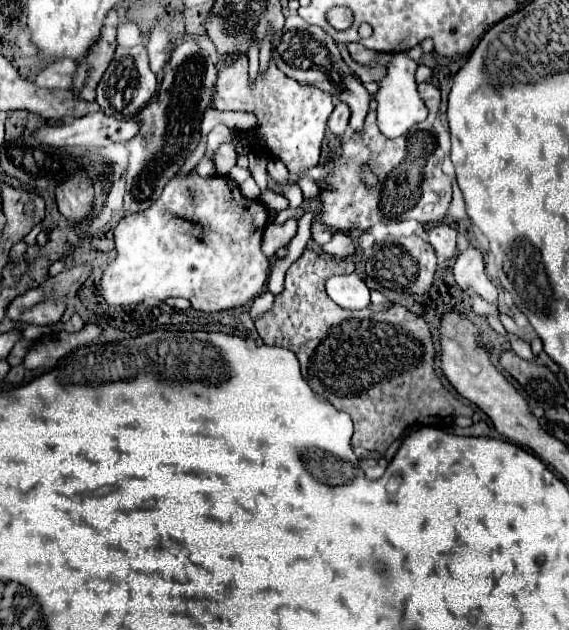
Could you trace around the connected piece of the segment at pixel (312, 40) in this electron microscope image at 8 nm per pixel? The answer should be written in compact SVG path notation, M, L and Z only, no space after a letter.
M288 16L284 28L280 30L278 42L272 48L272 58L276 62L276 66L290 78L298 80L300 84L312 84L324 92L332 92L334 96L338 96L342 102L346 102L352 110L352 118L350 118L350 128L358 134L364 132L364 118L368 114L368 106L370 106L370 94L366 92L366 88L362 86L362 82L358 78L354 78L354 74L350 72L350 68L346 66L346 62L342 60L338 46L334 42L334 38L324 32L318 26L310 26L306 24L300 16Z

